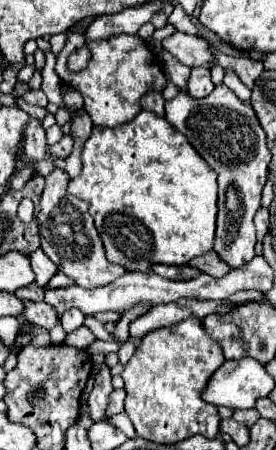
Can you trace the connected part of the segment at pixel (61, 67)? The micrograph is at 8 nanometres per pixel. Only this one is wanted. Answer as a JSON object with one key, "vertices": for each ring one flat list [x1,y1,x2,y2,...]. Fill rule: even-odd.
{"vertices":[[77,26,77,30,69,32,63,50,57,54,55,72,61,80,61,84,71,86,81,92,81,96,85,100,85,110,89,112,91,120,97,126,113,128,113,126,131,122,141,112,141,106,139,106,141,96,151,90,163,90,167,84,163,70,159,66,159,60,147,50,145,42,139,36,119,34,113,38,105,38,105,40,87,40,87,38,83,38,83,34,85,34,83,26],[81,44,91,50,91,62,83,72,73,74,65,66,67,56,71,52,75,52,77,48,81,48],[111,46,119,46,113,56,111,56]]}

